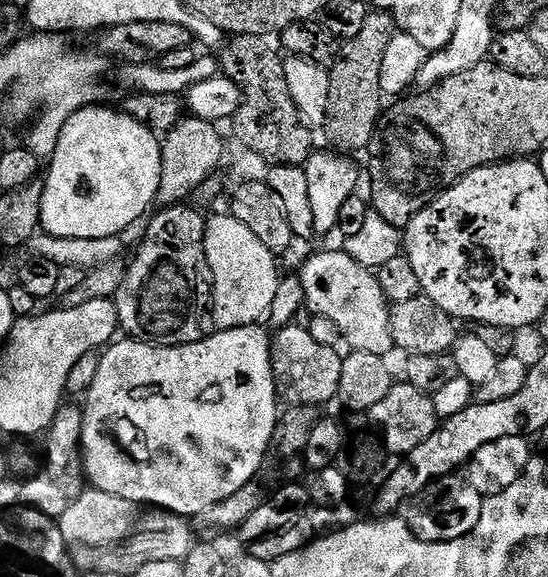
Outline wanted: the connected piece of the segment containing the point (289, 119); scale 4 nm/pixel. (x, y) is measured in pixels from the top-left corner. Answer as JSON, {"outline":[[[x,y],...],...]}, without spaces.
{"outline":[[[231,38],[222,49],[222,75],[239,84],[242,92],[242,104],[233,117],[233,136],[267,160],[268,165],[303,166],[313,151],[312,133],[299,123],[299,111],[293,106],[289,82],[285,82],[284,57],[271,49],[271,42],[267,38]]]}

